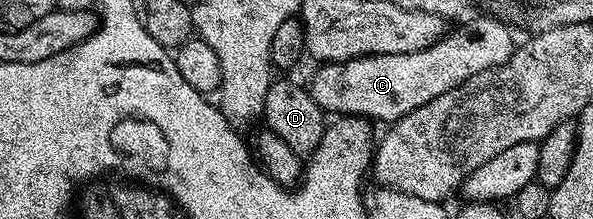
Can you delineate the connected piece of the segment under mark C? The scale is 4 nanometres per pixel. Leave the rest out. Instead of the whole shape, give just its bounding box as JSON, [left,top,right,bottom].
[307,17,515,124]

